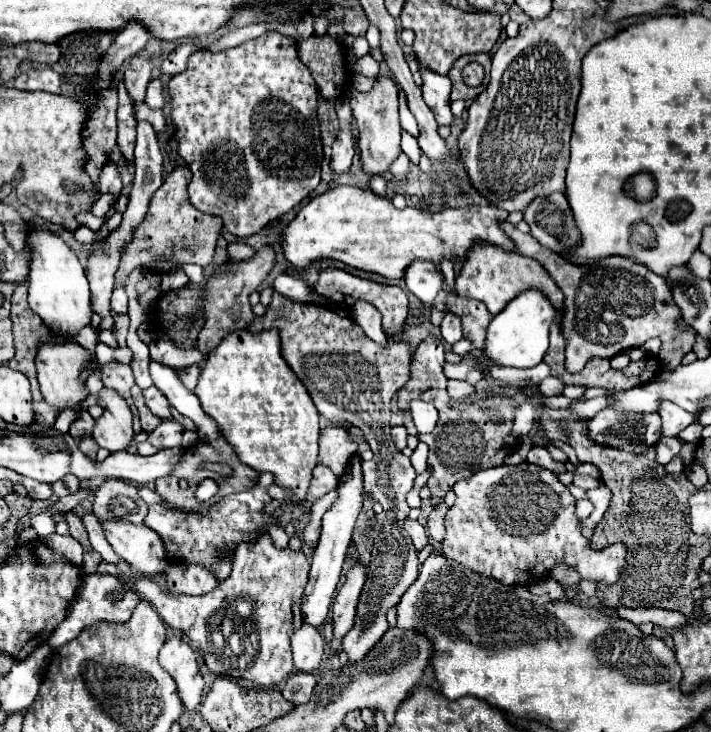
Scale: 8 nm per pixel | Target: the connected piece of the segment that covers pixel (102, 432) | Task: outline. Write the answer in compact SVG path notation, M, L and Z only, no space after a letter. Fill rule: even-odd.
M102 389L100 405L104 407L104 415L94 421L92 437L100 447L108 451L128 449L134 439L134 431L132 431L132 415L126 401L116 391Z

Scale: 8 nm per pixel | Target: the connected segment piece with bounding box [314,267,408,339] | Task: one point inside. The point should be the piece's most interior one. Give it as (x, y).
(344, 289)

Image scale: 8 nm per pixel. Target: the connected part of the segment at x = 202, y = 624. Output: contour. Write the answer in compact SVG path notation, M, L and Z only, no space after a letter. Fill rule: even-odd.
M94 513L82 515L82 523L88 531L90 545L102 555L106 563L114 563L118 573L140 591L142 599L154 605L160 619L188 635L194 649L202 651L206 667L222 677L248 679L256 685L278 685L294 671L290 637L304 623L302 621L302 593L308 581L310 563L302 551L276 549L270 535L262 535L252 547L240 547L236 559L232 561L232 575L228 581L220 583L206 595L168 595L150 579L134 579L126 563L114 557L112 547L108 547L104 533L100 531L100 521ZM254 629L258 633L260 649L254 657Z

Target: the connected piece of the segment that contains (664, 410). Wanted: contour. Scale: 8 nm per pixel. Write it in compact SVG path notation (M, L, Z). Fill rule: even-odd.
M664 401L660 405L660 417L662 417L662 435L664 437L678 437L678 433L695 422L695 415L686 413L684 409L676 407L674 403Z

